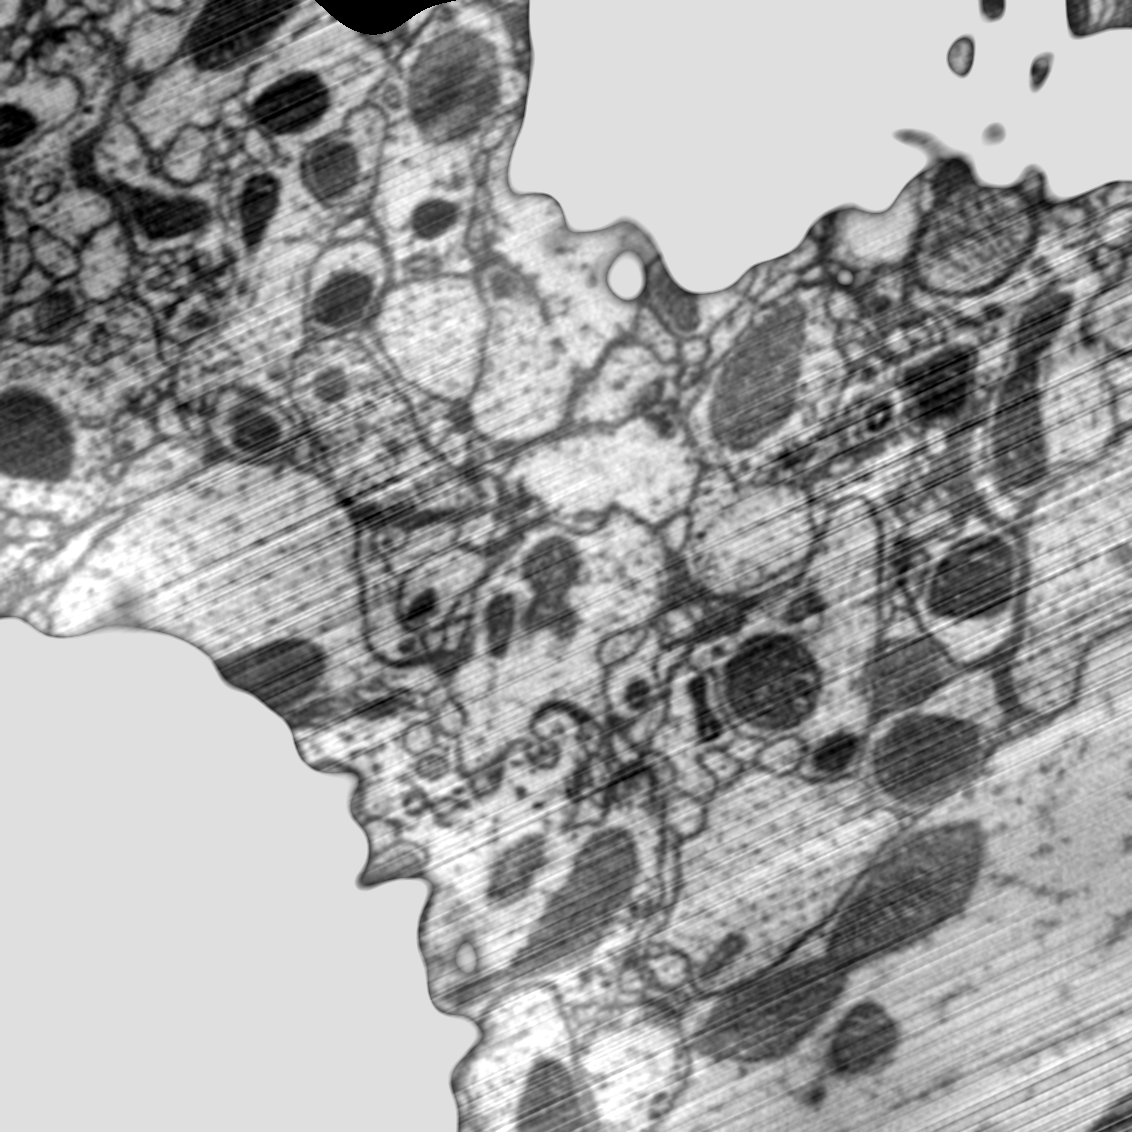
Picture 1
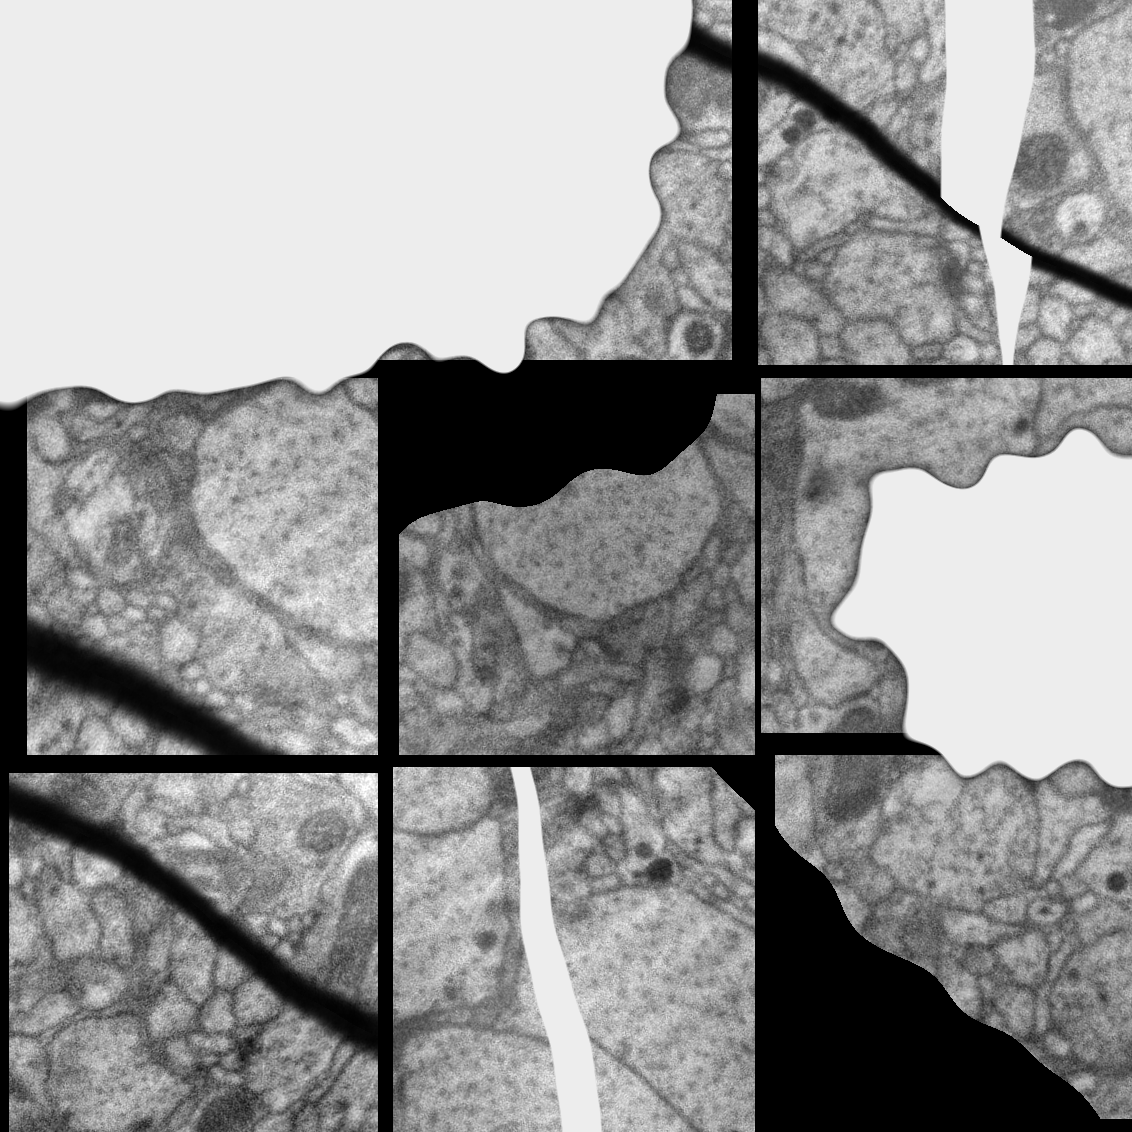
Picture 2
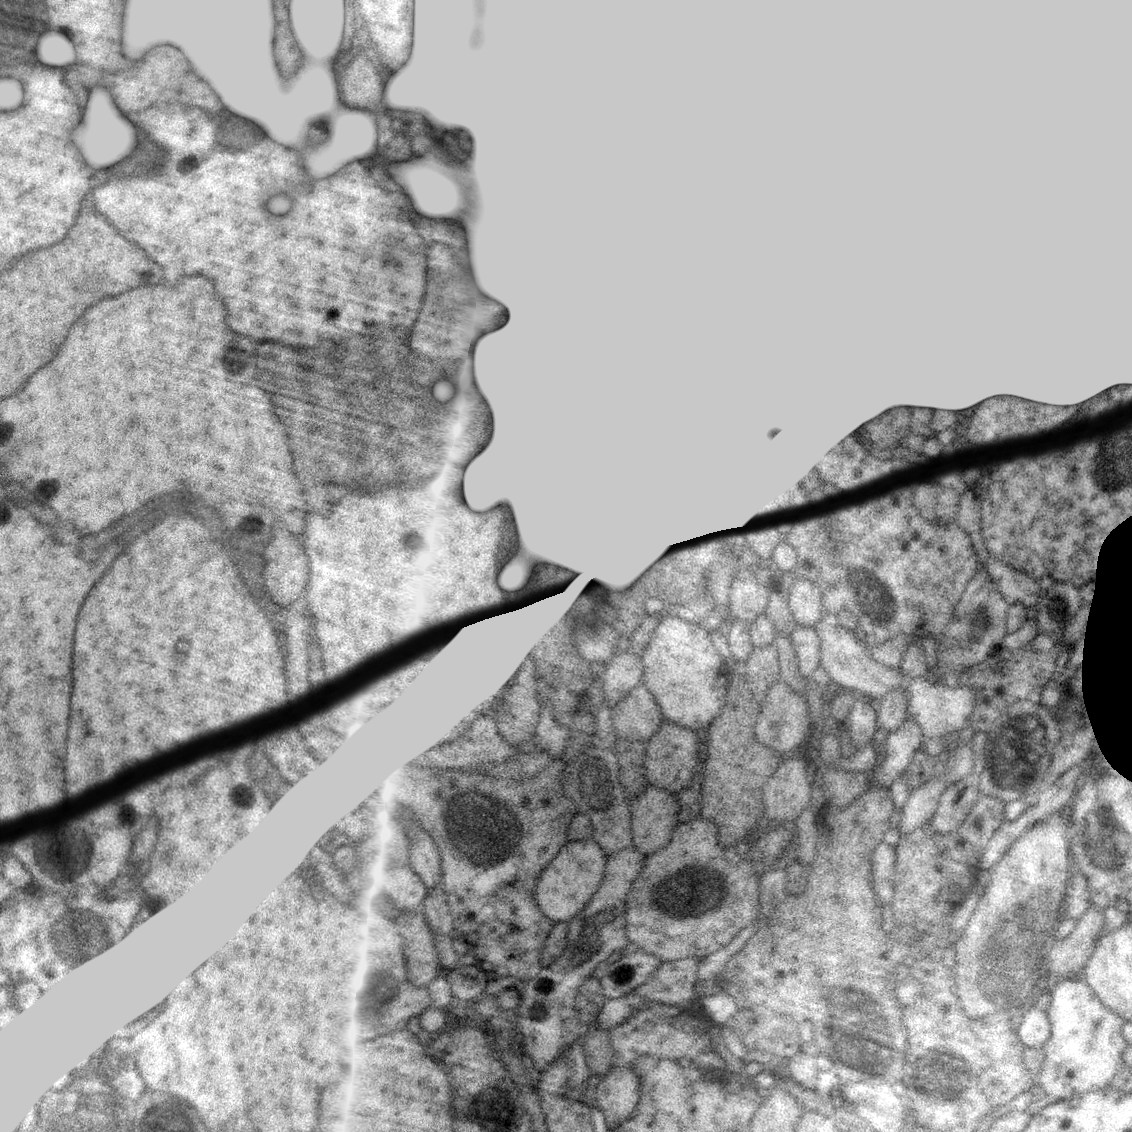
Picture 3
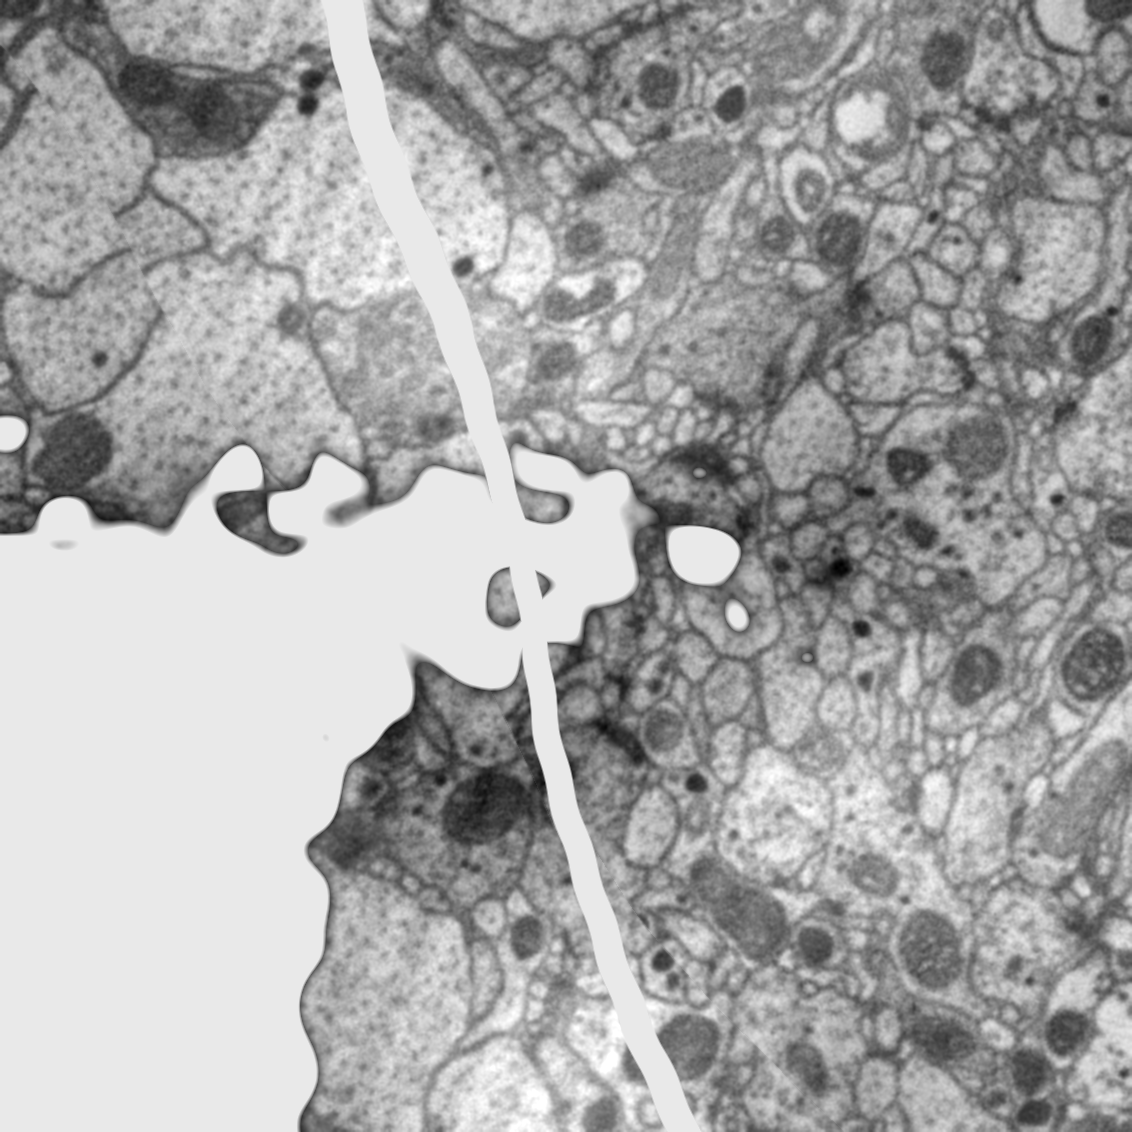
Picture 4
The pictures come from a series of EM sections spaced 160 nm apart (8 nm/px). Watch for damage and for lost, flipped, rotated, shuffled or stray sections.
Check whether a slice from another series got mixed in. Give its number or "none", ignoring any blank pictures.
1

